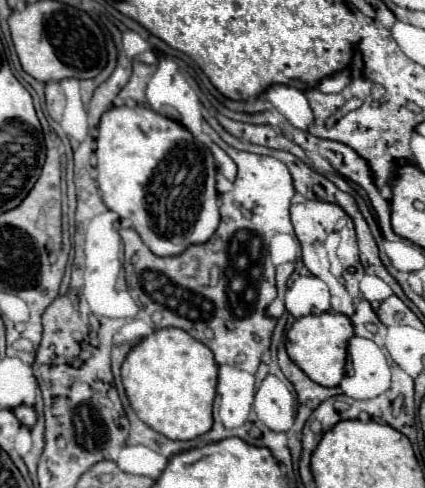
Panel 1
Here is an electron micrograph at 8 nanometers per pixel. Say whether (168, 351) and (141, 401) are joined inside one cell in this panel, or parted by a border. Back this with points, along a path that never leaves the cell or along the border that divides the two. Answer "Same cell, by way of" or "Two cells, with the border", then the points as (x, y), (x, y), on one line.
Same cell, by way of (147, 371)

